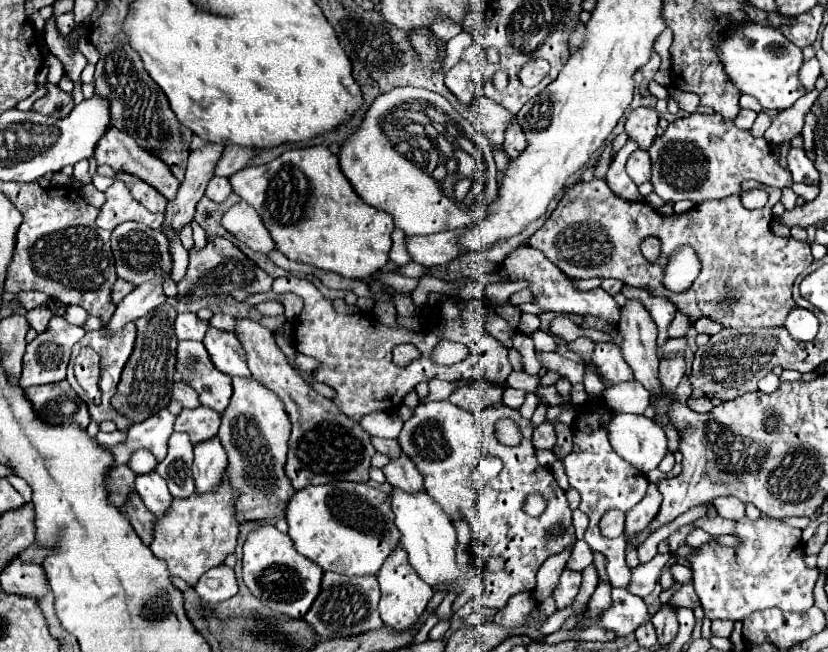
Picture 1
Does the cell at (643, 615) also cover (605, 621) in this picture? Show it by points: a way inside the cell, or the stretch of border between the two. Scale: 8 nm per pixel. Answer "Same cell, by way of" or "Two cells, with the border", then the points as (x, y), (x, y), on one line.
Same cell, by way of (615, 612)

